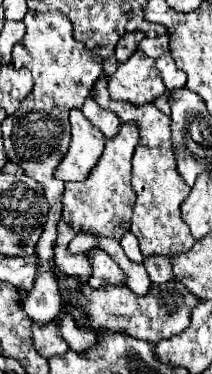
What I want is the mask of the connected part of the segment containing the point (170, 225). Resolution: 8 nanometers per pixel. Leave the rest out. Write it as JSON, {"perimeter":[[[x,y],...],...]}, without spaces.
{"perimeter":[[[106,76],[98,78],[98,82],[94,84],[94,92],[96,92],[96,102],[102,108],[116,112],[122,122],[136,122],[140,126],[140,142],[132,158],[132,188],[136,192],[136,204],[134,204],[130,232],[138,238],[142,254],[176,256],[188,252],[196,240],[192,238],[188,224],[182,220],[180,206],[188,196],[190,186],[184,184],[176,168],[176,156],[172,152],[172,142],[170,142],[170,118],[160,110],[156,110],[154,104],[134,106],[128,102],[112,100],[106,90]]]}

